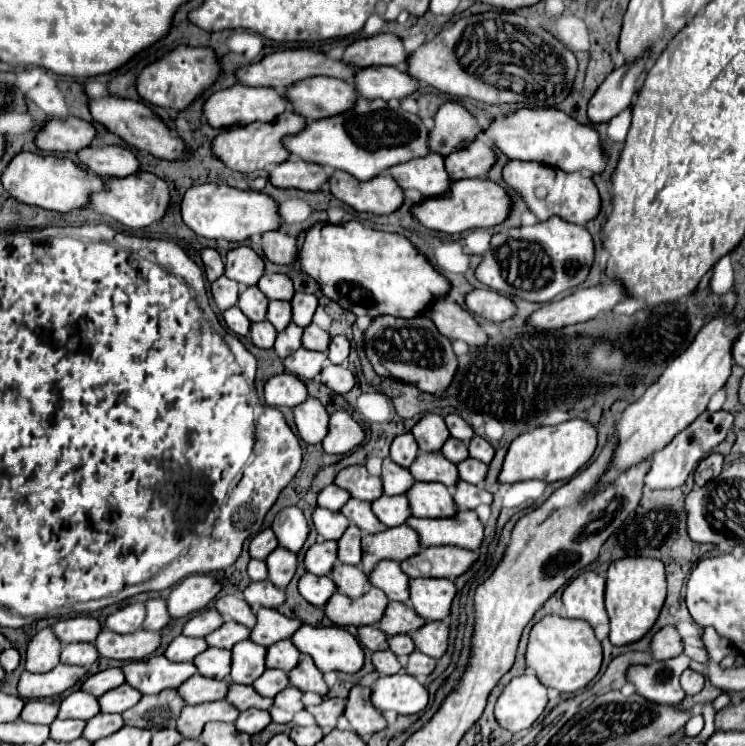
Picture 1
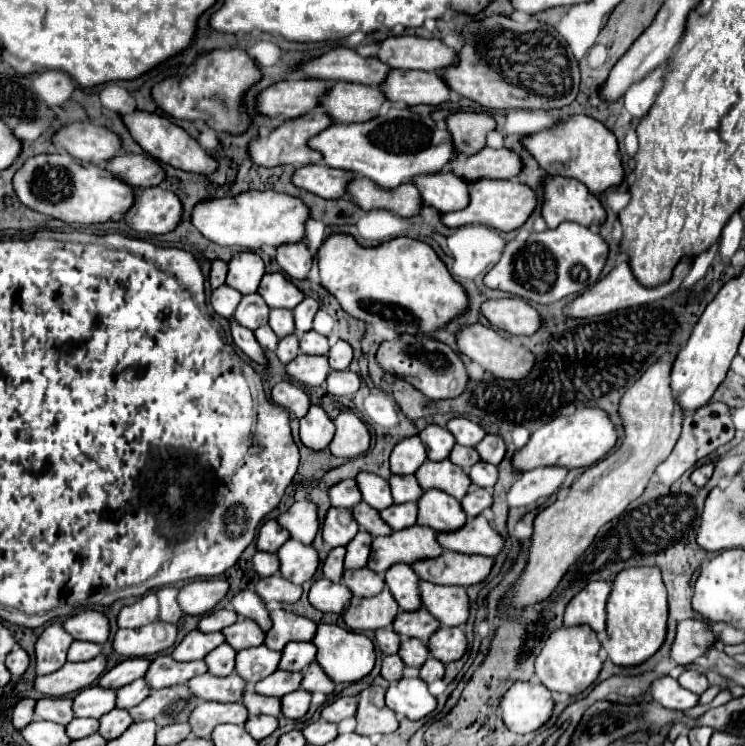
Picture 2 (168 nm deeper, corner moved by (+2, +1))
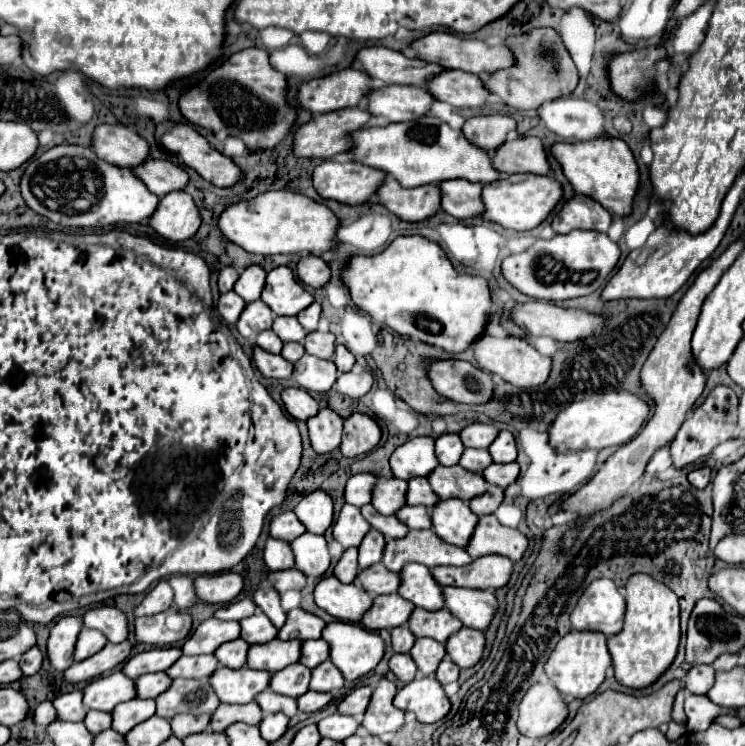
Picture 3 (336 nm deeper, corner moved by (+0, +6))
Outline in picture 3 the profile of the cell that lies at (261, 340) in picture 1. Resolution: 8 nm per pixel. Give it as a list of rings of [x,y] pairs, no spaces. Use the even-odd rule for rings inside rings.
[[[262,330],[256,338],[256,344],[272,354],[280,354],[280,350],[282,350],[282,340],[274,334],[274,330]]]

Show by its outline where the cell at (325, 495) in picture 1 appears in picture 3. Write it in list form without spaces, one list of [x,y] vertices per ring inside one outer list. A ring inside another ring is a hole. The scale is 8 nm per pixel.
[[[372,474],[350,476],[348,482],[346,482],[346,490],[344,490],[346,502],[354,504],[354,506],[368,504],[368,498],[370,498],[370,492],[372,492],[372,482],[376,482],[376,476],[372,476]]]

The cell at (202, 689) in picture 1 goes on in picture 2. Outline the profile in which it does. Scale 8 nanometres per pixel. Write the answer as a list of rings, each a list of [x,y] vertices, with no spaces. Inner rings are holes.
[[[206,673],[206,675],[198,675],[190,679],[188,687],[194,695],[198,695],[198,699],[218,701],[218,703],[236,703],[244,695],[246,681],[236,673],[228,677],[214,677]]]

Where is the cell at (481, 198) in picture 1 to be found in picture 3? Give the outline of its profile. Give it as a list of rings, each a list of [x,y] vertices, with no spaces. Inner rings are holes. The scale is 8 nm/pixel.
[[[510,174],[496,182],[484,184],[482,202],[484,202],[484,220],[496,222],[510,230],[532,230],[536,228],[560,202],[562,186],[550,176],[538,174]]]

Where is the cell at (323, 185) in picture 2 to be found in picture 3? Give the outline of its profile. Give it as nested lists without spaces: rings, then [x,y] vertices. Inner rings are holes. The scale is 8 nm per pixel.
[[[324,160],[312,174],[314,188],[322,198],[332,198],[344,204],[366,202],[374,194],[376,186],[380,186],[380,180],[384,180],[384,172],[358,162],[340,164]]]

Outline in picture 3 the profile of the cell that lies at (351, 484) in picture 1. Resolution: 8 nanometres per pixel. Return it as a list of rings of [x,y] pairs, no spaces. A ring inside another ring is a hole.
[[[378,478],[372,488],[372,506],[380,514],[394,514],[400,506],[406,504],[406,482],[398,478]]]

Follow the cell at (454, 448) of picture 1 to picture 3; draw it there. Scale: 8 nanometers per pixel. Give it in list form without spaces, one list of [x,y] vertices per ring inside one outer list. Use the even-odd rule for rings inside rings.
[[[466,448],[460,458],[460,466],[470,470],[470,472],[482,472],[488,464],[492,464],[492,458],[488,450],[476,450],[476,448]]]

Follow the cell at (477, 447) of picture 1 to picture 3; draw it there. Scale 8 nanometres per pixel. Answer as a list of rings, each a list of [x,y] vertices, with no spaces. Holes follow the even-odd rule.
[[[502,430],[496,440],[492,442],[492,446],[488,448],[490,456],[494,462],[514,462],[516,460],[516,442],[514,442],[514,436],[512,432],[508,430]]]

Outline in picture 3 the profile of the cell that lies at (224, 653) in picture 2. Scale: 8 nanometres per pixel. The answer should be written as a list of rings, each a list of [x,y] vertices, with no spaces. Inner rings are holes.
[[[240,638],[222,644],[214,656],[218,658],[218,662],[226,668],[242,668],[246,664],[246,652],[248,652],[248,644]]]

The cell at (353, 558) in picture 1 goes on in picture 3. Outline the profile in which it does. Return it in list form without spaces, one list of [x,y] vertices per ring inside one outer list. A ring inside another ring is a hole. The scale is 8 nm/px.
[[[370,530],[362,544],[358,546],[358,566],[360,568],[368,568],[376,562],[380,562],[382,558],[382,552],[384,552],[384,536],[378,532],[378,530]]]

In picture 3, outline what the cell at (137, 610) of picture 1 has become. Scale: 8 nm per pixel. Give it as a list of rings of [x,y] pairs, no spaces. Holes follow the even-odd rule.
[[[160,580],[148,594],[146,598],[134,608],[134,616],[154,616],[160,612],[166,612],[172,606],[172,588],[168,586],[166,580]]]

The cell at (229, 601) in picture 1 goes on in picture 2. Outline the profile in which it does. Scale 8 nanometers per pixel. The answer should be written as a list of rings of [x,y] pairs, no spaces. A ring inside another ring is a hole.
[[[240,591],[238,595],[232,597],[230,605],[234,611],[238,611],[240,617],[256,621],[262,627],[262,631],[270,629],[270,613],[262,599],[258,599],[256,591]]]

